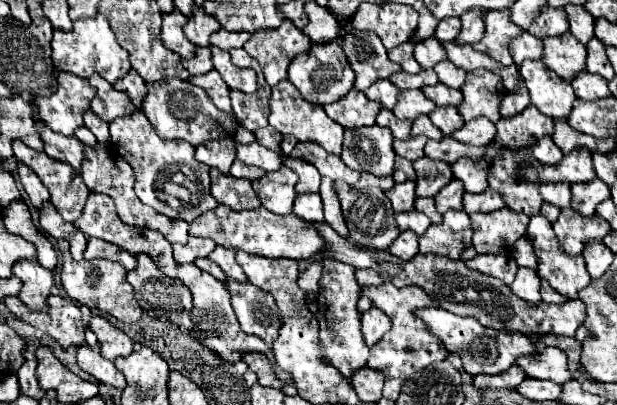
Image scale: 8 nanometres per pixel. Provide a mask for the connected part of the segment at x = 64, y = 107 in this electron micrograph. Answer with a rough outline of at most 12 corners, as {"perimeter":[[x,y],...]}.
{"perimeter":[[60,72],[56,92],[34,98],[52,132],[74,136],[84,126],[94,90]]}

